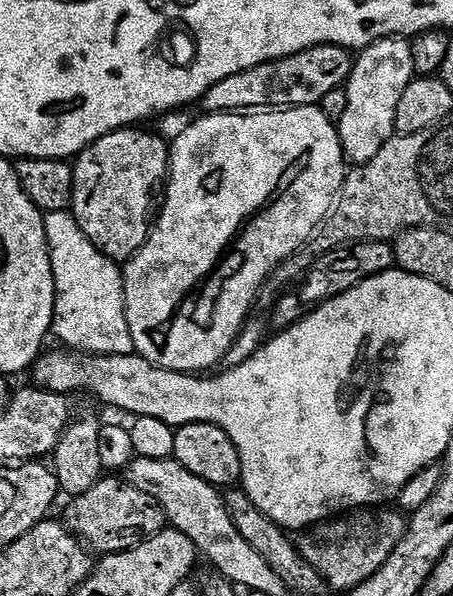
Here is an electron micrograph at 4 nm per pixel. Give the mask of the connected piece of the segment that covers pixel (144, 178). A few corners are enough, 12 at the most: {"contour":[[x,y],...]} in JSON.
{"contour":[[130,127],[72,164],[72,217],[128,261],[148,241],[169,145]]}

